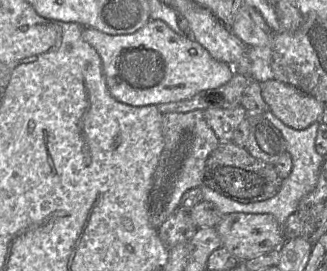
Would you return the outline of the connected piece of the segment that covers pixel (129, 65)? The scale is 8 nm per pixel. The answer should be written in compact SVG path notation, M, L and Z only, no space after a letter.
M150 19L132 34L111 35L83 27L82 38L99 54L109 93L119 102L132 106L159 105L191 98L195 94L226 84L235 74L227 63L215 60L196 40L174 32L164 21Z

